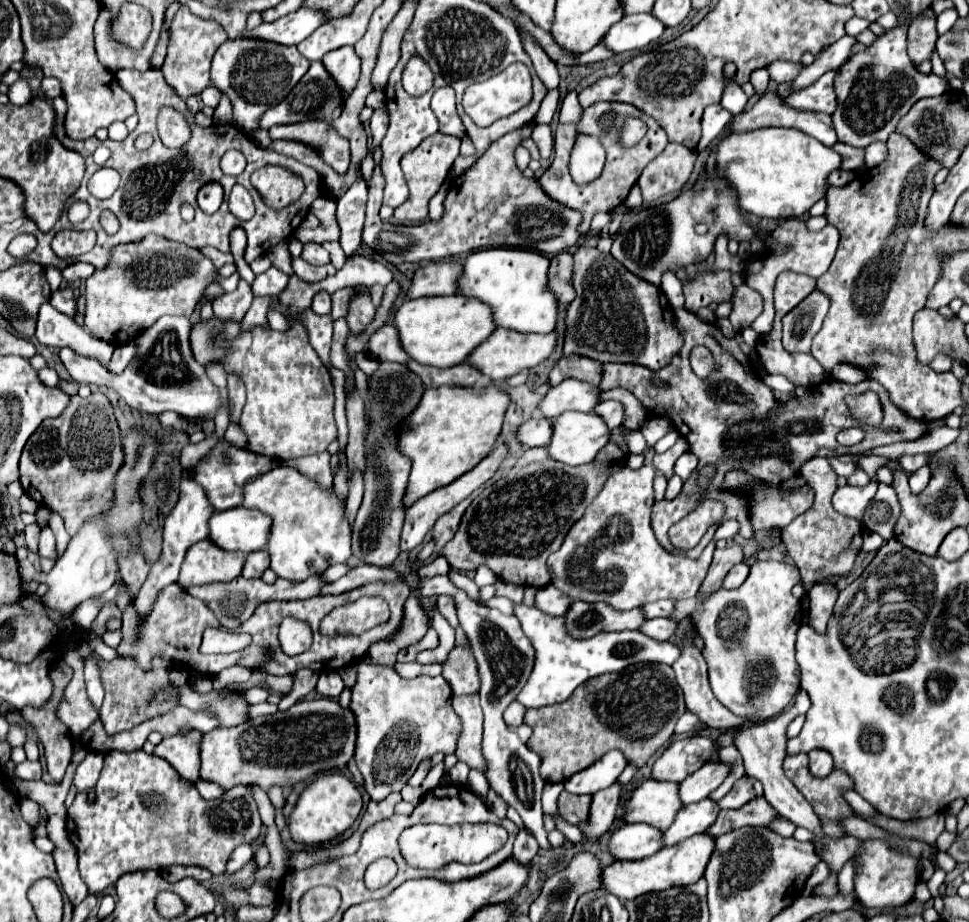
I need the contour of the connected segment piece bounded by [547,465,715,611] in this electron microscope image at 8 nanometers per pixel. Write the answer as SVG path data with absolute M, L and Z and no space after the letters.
M643 465L641 469L633 471L629 467L613 473L599 497L589 505L589 511L569 529L563 545L559 551L549 555L547 565L551 571L551 583L567 593L573 601L605 601L615 605L615 609L635 609L643 607L647 603L671 597L671 599L689 599L695 597L697 591L701 589L701 583L707 577L707 569L711 565L711 557L715 551L715 543L711 541L703 553L697 559L689 559L679 553L671 553L659 545L659 541L653 535L651 529L651 507L653 507L653 477L655 477L655 467L653 465Z

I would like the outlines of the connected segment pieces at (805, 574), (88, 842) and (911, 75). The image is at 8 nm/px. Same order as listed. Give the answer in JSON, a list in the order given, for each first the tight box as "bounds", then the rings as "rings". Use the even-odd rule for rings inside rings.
[{"bounds":[781,457,863,593],"rings":[[[815,457],[807,461],[805,469],[801,469],[801,477],[805,477],[807,485],[815,491],[815,503],[811,509],[801,513],[791,521],[791,525],[781,529],[781,541],[787,549],[787,555],[795,561],[801,573],[801,585],[809,593],[813,585],[827,581],[829,577],[847,575],[861,551],[863,527],[857,519],[845,517],[831,507],[831,497],[837,489],[837,473],[829,465],[829,461]]]},{"bounds":[67,749,261,895],"rings":[[[137,749],[137,751],[131,751],[131,753],[119,753],[119,751],[113,751],[113,753],[107,753],[105,757],[105,763],[103,763],[103,769],[101,769],[101,775],[99,775],[99,781],[95,785],[95,797],[89,797],[87,793],[79,793],[73,801],[73,805],[67,809],[67,833],[69,833],[69,839],[73,841],[77,853],[79,853],[79,873],[83,877],[83,881],[87,883],[89,887],[89,893],[95,895],[95,893],[103,893],[109,885],[113,885],[121,875],[125,873],[131,873],[131,871],[139,871],[139,869],[159,869],[159,867],[169,867],[169,865],[199,865],[199,867],[205,867],[209,869],[211,873],[219,875],[225,871],[225,863],[233,851],[233,847],[241,845],[241,843],[253,843],[259,835],[261,835],[261,819],[259,819],[259,813],[257,813],[257,803],[253,799],[253,791],[251,791],[251,785],[235,785],[233,789],[225,791],[219,799],[215,801],[203,801],[195,789],[193,783],[187,783],[187,781],[181,781],[177,777],[177,771],[165,763],[165,759],[157,757],[157,755],[149,755],[145,753],[143,749]],[[159,795],[162,798],[160,806],[154,807],[154,809],[145,809],[143,807],[142,799],[147,796]]]},{"bounds":[833,15,949,147],"rings":[[[909,15],[899,17],[899,27],[887,31],[885,35],[877,37],[877,41],[865,49],[863,53],[855,53],[845,65],[839,67],[835,75],[835,93],[837,93],[837,111],[833,113],[833,127],[837,131],[839,141],[853,145],[853,147],[867,147],[873,141],[887,141],[887,137],[895,131],[897,121],[911,109],[911,105],[923,97],[937,97],[949,89],[949,83],[933,73],[923,75],[915,69],[907,55],[907,25],[903,21]]]}]

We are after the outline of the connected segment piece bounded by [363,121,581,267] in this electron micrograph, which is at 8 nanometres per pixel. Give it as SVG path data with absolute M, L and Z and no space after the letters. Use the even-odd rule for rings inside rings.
M527 123L505 137L497 139L485 155L481 155L465 175L451 181L449 195L445 199L445 213L443 217L433 223L425 221L421 225L403 227L391 225L379 217L381 209L381 195L385 187L385 177L381 173L381 147L373 151L373 175L367 181L369 201L367 201L367 217L363 227L363 243L379 253L383 259L393 263L395 267L411 261L431 261L431 259L447 259L447 257L461 257L477 249L487 247L525 247L545 255L557 255L567 247L575 245L581 237L577 233L577 225L581 221L581 213L573 213L555 201L549 201L541 189L537 189L537 181L525 179L523 173L517 169L513 151L527 139L533 131L535 123Z

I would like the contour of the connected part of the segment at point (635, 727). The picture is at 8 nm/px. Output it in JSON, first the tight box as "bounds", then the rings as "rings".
{"bounds":[525,665,685,783],"rings":[[[631,665],[621,673],[605,673],[593,681],[585,681],[581,689],[575,689],[569,701],[527,709],[525,723],[533,729],[527,747],[541,755],[541,777],[553,783],[567,781],[609,749],[623,751],[629,763],[643,767],[673,735],[677,719],[685,709],[681,687],[669,665]]]}

